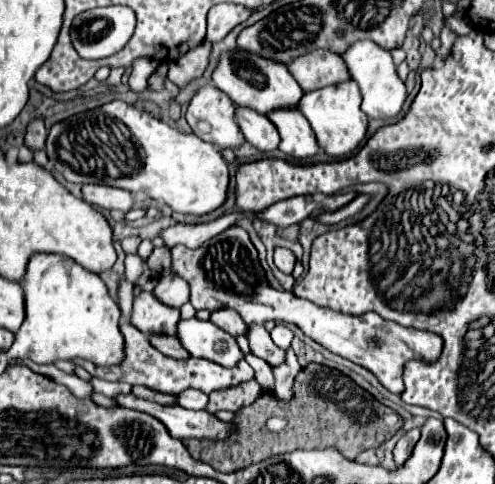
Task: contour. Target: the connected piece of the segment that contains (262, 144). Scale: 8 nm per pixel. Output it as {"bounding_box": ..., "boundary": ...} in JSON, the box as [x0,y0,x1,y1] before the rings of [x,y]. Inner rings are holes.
{"bounding_box":[236,107,278,151],"boundary":[[[236,107],[238,127],[248,143],[252,143],[258,151],[274,151],[278,149],[278,131],[274,123],[266,115],[258,115],[258,111],[250,111],[250,107]]]}

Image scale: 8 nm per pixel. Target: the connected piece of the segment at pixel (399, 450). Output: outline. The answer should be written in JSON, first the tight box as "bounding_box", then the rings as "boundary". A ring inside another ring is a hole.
{"bounding_box":[394,429,420,467],"boundary":[[[410,429],[410,431],[406,431],[406,433],[398,439],[398,443],[396,443],[396,447],[394,447],[394,461],[396,461],[398,467],[410,457],[410,451],[412,451],[414,445],[418,443],[418,439],[420,439],[420,429]]]}

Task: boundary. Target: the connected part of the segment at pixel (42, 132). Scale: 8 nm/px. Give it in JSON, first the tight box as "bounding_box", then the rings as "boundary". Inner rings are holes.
{"bounding_box":[26,119,46,151],"boundary":[[[34,119],[28,123],[26,127],[26,145],[36,151],[36,149],[44,149],[46,143],[46,127],[42,119]]]}

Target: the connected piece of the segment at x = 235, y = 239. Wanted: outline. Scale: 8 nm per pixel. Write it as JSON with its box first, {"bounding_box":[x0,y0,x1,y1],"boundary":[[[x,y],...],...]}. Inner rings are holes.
{"bounding_box":[172,225,442,393],"boundary":[[[238,225],[228,227],[224,233],[216,235],[210,241],[206,241],[198,249],[188,249],[186,245],[174,245],[172,247],[172,269],[174,269],[174,273],[182,275],[190,283],[190,289],[192,289],[190,303],[194,305],[194,309],[216,311],[216,309],[222,309],[222,307],[230,307],[230,309],[238,311],[240,317],[246,323],[266,323],[266,321],[276,321],[276,319],[278,321],[286,321],[286,323],[294,323],[294,325],[298,325],[304,331],[304,335],[308,335],[310,339],[318,341],[328,351],[332,351],[332,353],[336,353],[336,355],[340,355],[344,359],[350,359],[350,361],[370,369],[378,377],[378,381],[392,393],[402,393],[404,391],[402,369],[404,369],[406,361],[410,361],[410,359],[436,361],[440,357],[440,351],[442,351],[442,339],[438,335],[434,335],[434,333],[400,327],[396,323],[390,323],[390,321],[382,319],[378,313],[362,313],[358,317],[358,315],[346,315],[346,313],[340,313],[340,311],[330,311],[330,309],[318,307],[318,305],[314,305],[314,303],[310,303],[306,299],[298,299],[294,293],[270,289],[270,285],[268,285],[268,281],[264,277],[264,271],[260,267],[258,253],[256,253],[248,233],[242,227],[238,227]]]}

